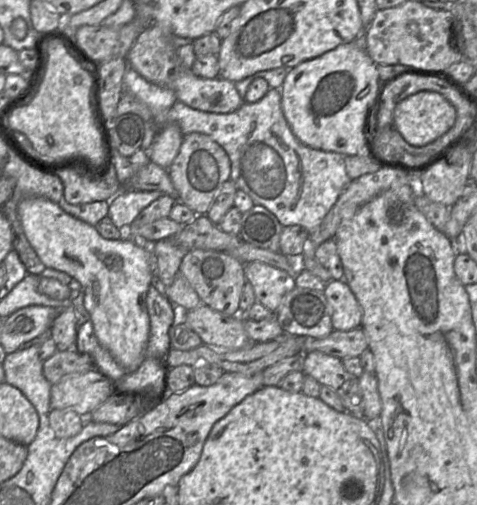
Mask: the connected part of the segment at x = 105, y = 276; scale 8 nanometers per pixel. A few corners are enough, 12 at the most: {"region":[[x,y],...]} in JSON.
{"region":[[58,203],[17,214],[46,268],[80,282],[99,343],[146,358],[150,245],[105,239]]}

